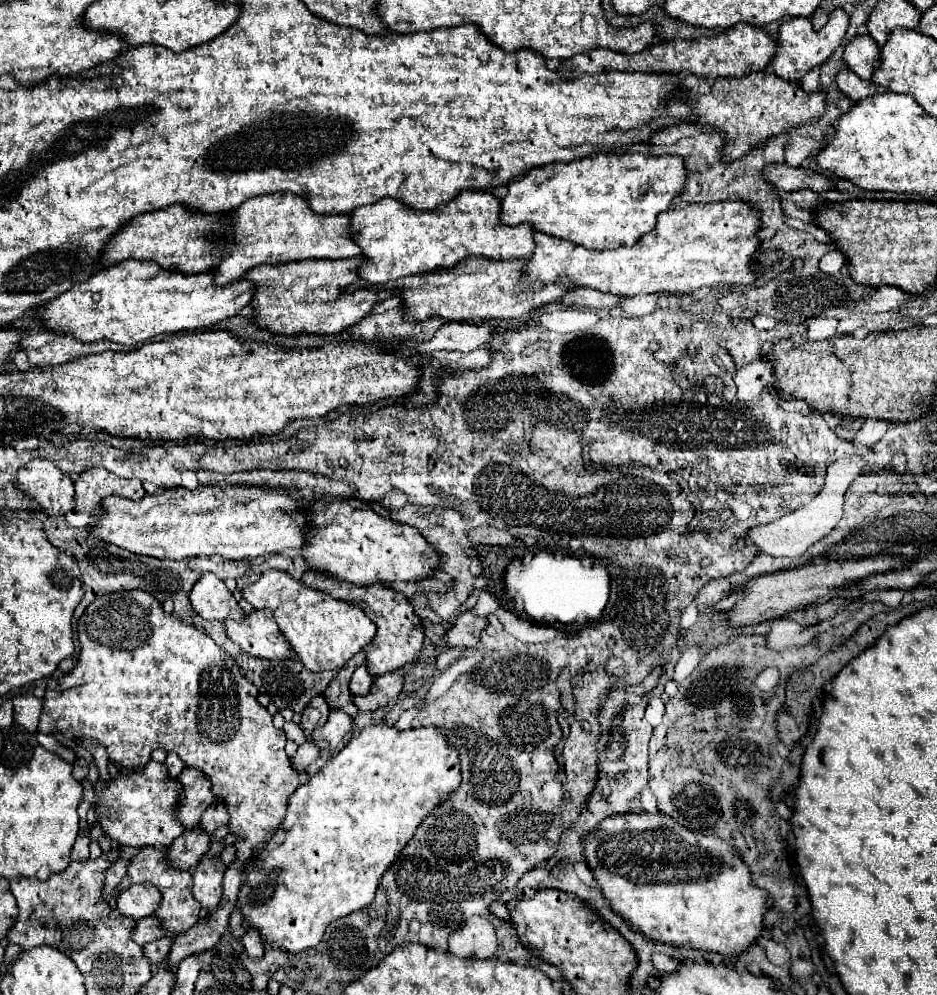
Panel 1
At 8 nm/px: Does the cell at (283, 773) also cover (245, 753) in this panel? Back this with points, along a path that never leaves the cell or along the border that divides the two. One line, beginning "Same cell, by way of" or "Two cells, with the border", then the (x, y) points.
Same cell, by way of (264, 758)

